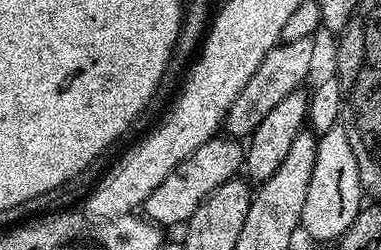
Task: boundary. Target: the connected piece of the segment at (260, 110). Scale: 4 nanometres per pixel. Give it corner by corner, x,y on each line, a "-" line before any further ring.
312,38
289,40
269,50
266,58
262,58
262,66
258,66
258,70
254,70
253,76
250,77
250,82
242,86
238,98
234,98
234,106
230,106
227,116
224,117
222,128
229,137
251,136
258,122
262,122
262,118
266,118
266,114
270,114
270,110
274,110
274,106
278,106
278,102
286,98
286,94
305,83
303,80
307,78
308,71
312,68
312,59
316,56
316,42

